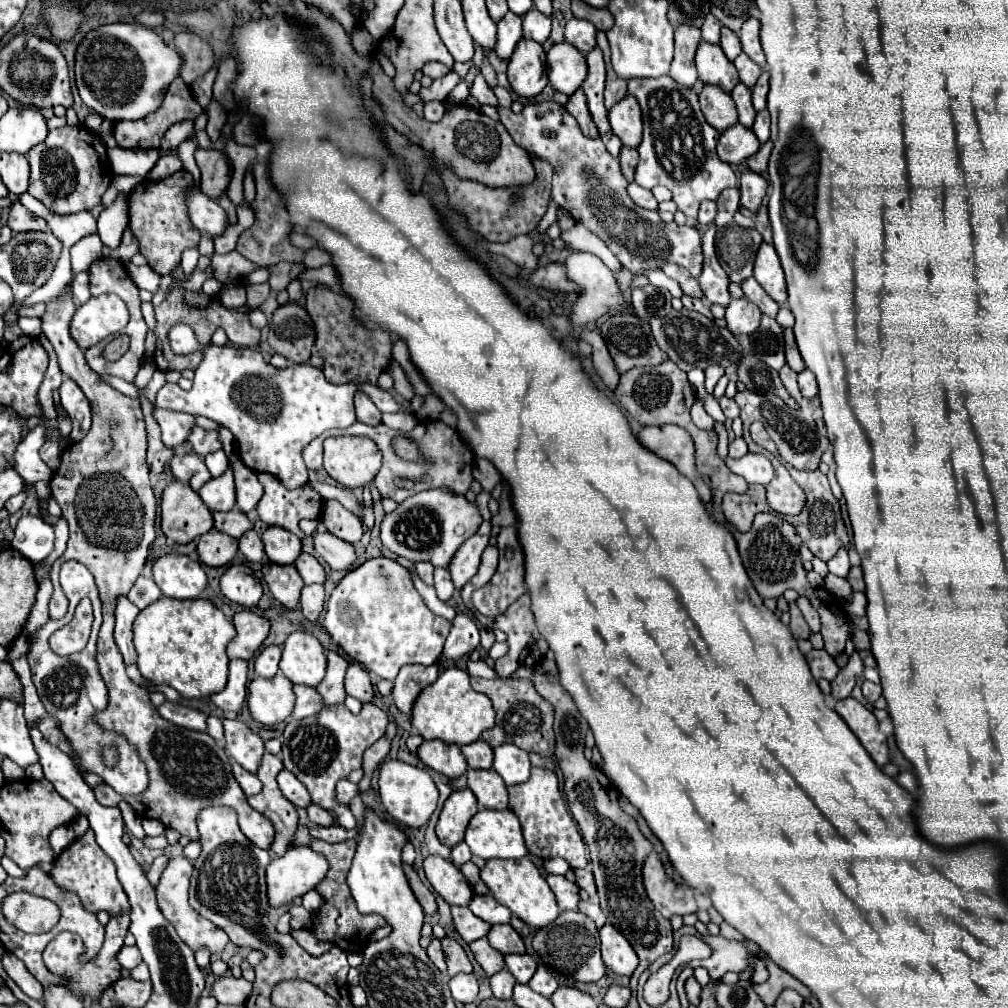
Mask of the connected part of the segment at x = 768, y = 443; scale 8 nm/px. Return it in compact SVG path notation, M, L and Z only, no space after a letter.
M757 421L757 423L753 423L751 425L751 439L755 441L755 443L759 443L761 447L765 447L765 449L769 449L771 453L777 453L777 447L775 447L775 443L767 437L767 433L765 433L765 427Z

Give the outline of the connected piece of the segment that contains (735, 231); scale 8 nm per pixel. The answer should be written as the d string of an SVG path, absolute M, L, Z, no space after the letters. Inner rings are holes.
M727 225L717 231L717 257L733 283L741 285L753 275L753 261L761 243L763 239L755 229Z

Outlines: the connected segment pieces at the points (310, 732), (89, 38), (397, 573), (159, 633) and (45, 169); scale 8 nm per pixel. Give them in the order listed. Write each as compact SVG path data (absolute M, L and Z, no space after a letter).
M365 703L359 715L353 715L345 705L329 705L313 717L299 721L291 719L285 725L281 749L285 769L295 773L297 779L301 779L303 785L309 789L313 803L331 811L337 817L337 823L345 829L355 829L355 817L349 805L337 801L337 781L347 779L353 769L361 767L363 751L385 735L387 725L387 713L373 703Z
M115 23L103 25L85 35L75 57L75 79L83 103L103 119L117 123L121 119L141 119L159 109L167 87L173 83L173 79L179 77L181 65L183 55L177 51L177 47L165 43L163 37L157 35L151 27L145 27L141 23Z
M377 557L349 571L339 581L329 597L323 627L351 659L359 661L381 679L393 681L407 663L433 665L443 651L443 643L453 623L435 617L425 607L419 593L413 589L405 567L393 559Z
M161 597L137 615L133 633L139 655L137 667L151 683L169 685L183 699L201 699L225 689L229 665L225 647L231 641L235 627L211 601L177 601Z
M81 125L53 129L41 145L27 153L27 159L31 165L29 193L59 215L89 211L101 205L101 197L113 179L103 141Z

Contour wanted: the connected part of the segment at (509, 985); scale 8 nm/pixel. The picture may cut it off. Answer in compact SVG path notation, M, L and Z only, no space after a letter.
M503 969L491 977L491 989L497 999L511 999L513 987L515 987L513 975L507 969Z

